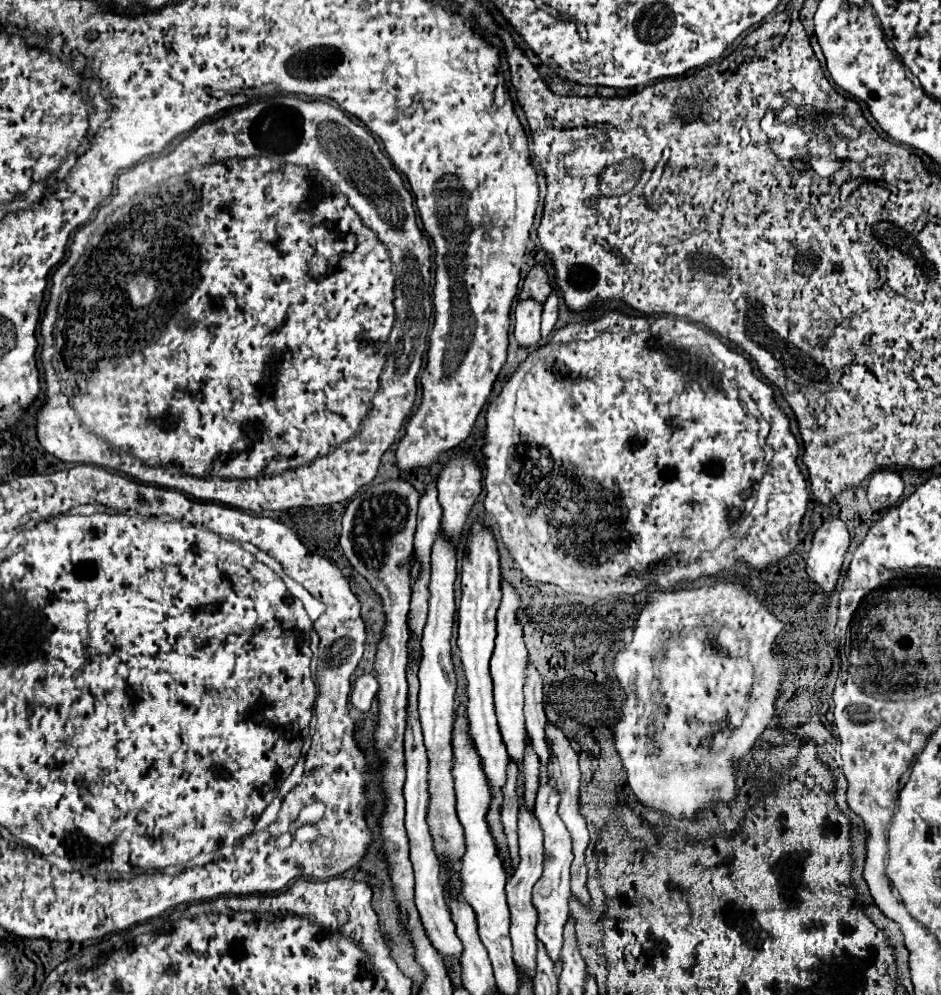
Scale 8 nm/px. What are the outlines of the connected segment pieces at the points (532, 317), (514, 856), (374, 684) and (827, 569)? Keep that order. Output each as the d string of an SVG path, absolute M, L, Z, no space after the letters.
M529 298L529 300L517 300L517 308L515 308L515 338L521 346L537 346L541 340L541 312L543 312L543 304L539 304L537 300Z
M511 764L511 768L507 770L507 788L505 792L505 802L503 802L503 828L507 832L507 840L509 840L509 848L511 848L511 860L515 860L515 866L519 864L519 854L517 854L517 794L515 794L515 766Z
M373 672L361 674L361 676L355 680L355 684L353 684L353 694L351 694L353 706L355 706L357 710L361 710L361 712L367 712L367 710L371 708L371 702L373 702L373 698L375 698L377 690L379 690L379 682L377 682L375 674L373 674Z
M839 516L825 518L813 536L813 546L807 558L807 574L825 590L825 594L831 594L837 584L847 548L849 532L845 522Z

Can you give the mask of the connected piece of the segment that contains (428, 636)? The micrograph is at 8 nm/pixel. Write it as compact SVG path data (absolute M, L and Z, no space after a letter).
M443 536L435 542L431 552L431 610L427 618L427 628L423 630L423 660L419 668L419 716L425 736L425 748L429 756L429 776L431 776L431 814L429 828L435 840L435 852L439 856L441 868L449 868L457 862L465 852L465 836L463 826L455 812L455 790L453 790L453 750L451 750L451 732L455 722L455 692L457 692L457 676L451 660L451 632L455 618L455 552L443 544Z

